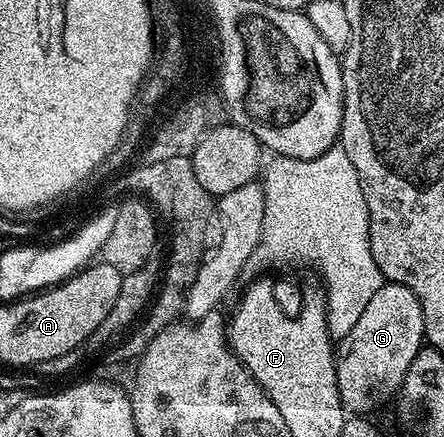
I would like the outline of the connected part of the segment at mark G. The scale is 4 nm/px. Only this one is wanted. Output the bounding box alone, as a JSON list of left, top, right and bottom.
[336,281,426,415]

